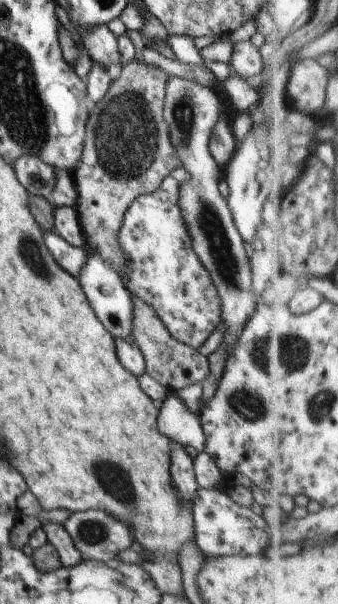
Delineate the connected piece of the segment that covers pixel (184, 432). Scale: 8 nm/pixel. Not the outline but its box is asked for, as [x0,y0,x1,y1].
[157,390,205,452]

